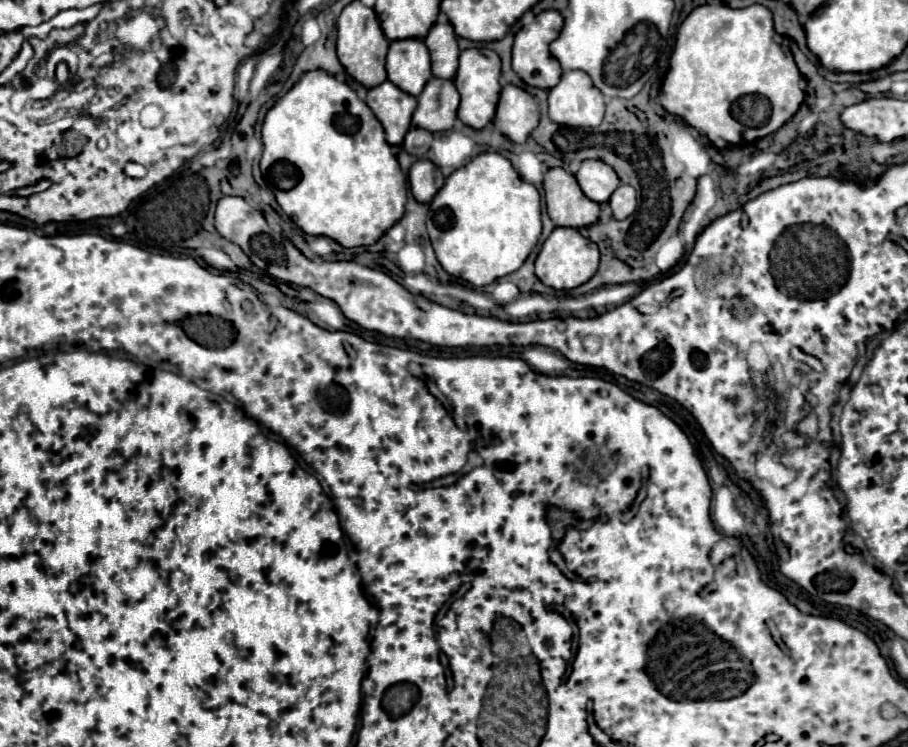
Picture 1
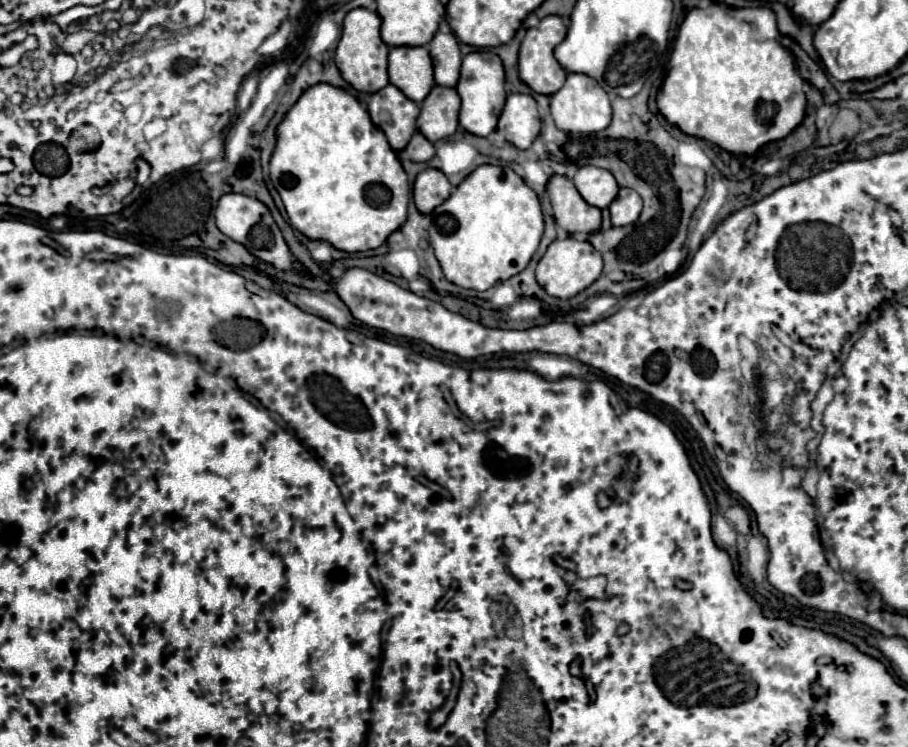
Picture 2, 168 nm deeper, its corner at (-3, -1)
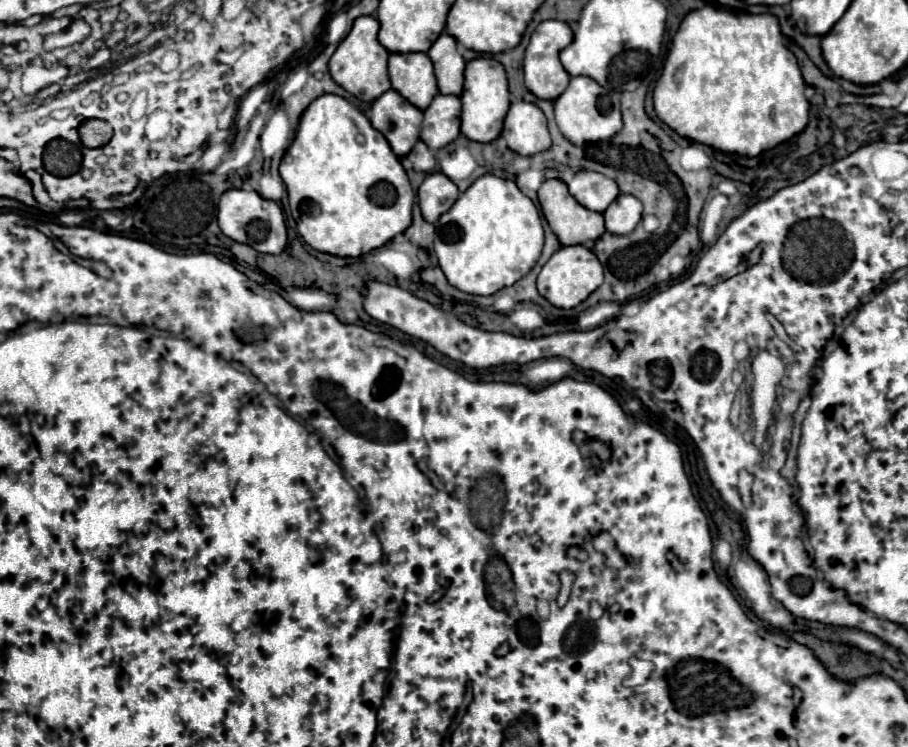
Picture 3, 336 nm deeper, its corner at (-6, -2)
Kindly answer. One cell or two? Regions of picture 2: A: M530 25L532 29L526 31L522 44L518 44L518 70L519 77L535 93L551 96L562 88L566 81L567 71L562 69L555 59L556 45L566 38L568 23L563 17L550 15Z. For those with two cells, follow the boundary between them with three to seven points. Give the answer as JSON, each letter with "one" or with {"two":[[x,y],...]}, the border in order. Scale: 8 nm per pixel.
{"A":"one"}

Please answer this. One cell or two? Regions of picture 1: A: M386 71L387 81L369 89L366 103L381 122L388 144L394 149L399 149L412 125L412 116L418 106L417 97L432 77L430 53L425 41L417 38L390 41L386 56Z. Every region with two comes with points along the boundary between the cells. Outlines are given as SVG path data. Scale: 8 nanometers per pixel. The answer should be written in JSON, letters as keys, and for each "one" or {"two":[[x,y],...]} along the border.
{"A":{"two":[[388,80],[402,91],[406,91],[416,97]]}}

